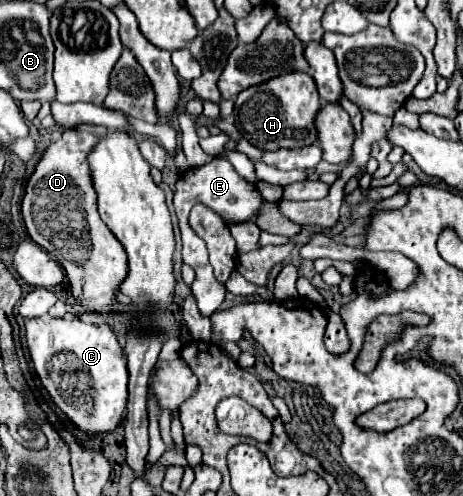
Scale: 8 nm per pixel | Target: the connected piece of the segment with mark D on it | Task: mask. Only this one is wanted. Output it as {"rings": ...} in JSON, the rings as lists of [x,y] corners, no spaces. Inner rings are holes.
{"rings":[[[94,125],[66,129],[56,143],[50,143],[42,151],[26,181],[22,199],[22,217],[28,235],[64,267],[74,299],[82,307],[96,311],[108,311],[112,307],[118,281],[126,277],[126,253],[98,217],[96,191],[88,165],[88,153],[104,135],[106,127]],[[58,217],[74,217],[74,221],[62,221]]]}

